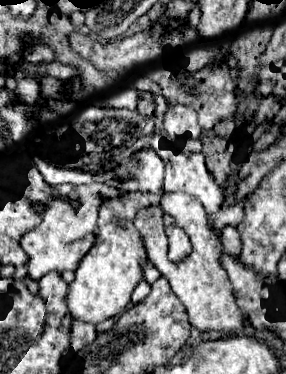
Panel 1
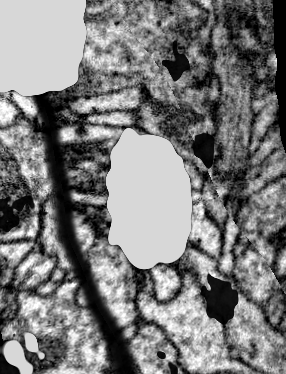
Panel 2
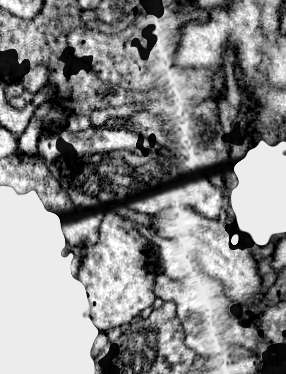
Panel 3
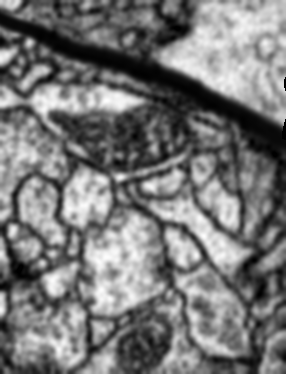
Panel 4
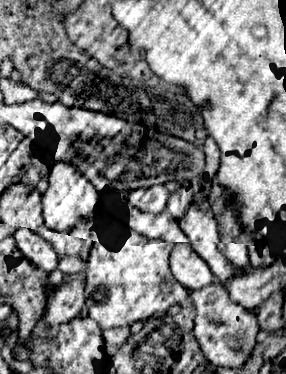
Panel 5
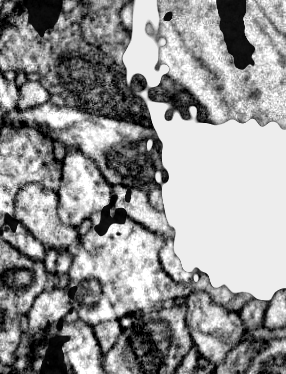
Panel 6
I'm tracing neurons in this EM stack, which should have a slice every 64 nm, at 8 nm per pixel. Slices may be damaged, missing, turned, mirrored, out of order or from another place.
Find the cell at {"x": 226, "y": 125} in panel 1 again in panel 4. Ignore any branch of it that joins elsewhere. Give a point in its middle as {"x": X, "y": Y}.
{"x": 135, "y": 141}

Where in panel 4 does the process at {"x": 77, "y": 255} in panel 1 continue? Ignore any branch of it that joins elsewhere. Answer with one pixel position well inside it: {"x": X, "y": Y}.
{"x": 57, "y": 284}

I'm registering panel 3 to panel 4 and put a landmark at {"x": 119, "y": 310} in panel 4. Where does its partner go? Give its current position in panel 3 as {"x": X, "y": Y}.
{"x": 114, "y": 318}

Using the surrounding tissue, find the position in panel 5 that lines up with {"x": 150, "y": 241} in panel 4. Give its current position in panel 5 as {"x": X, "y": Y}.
{"x": 157, "y": 258}

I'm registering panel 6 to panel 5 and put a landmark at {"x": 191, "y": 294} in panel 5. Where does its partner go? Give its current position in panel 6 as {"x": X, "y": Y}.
{"x": 178, "y": 292}

